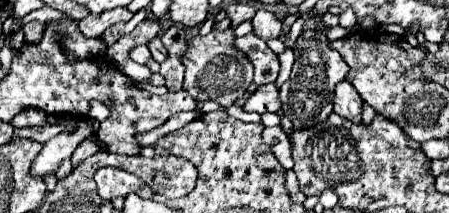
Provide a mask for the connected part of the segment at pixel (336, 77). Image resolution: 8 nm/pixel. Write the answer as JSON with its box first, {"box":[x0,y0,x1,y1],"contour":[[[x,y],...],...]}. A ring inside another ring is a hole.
{"box":[280,30,348,128],"contour":[[[304,30],[292,48],[296,60],[290,78],[280,88],[282,112],[292,118],[294,128],[308,128],[324,120],[332,112],[334,86],[346,78],[348,66],[342,56],[330,48],[330,38],[320,30]]]}

